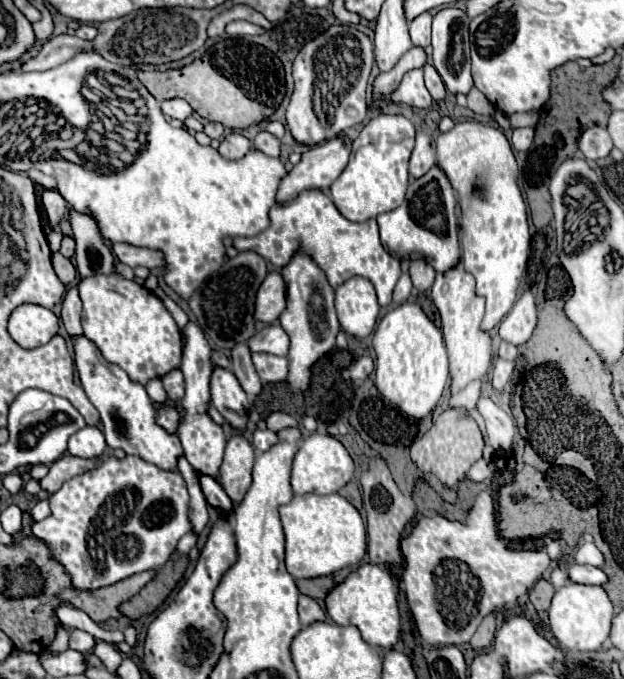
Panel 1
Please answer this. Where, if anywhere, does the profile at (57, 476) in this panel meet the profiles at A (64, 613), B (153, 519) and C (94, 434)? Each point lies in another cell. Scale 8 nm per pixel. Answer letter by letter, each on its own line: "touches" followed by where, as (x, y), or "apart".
A: apart
B: touches (79, 474)
C: touches (85, 458)

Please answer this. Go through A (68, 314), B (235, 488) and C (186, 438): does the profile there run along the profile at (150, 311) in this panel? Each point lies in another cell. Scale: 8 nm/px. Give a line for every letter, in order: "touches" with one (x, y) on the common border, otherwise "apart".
A: touches (81, 309)
B: apart
C: touches (181, 349)

